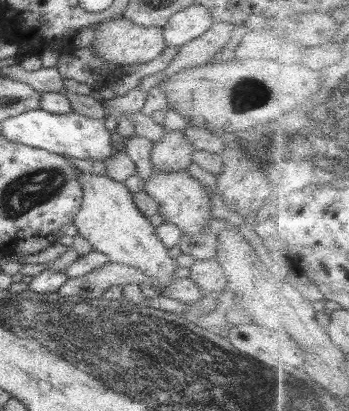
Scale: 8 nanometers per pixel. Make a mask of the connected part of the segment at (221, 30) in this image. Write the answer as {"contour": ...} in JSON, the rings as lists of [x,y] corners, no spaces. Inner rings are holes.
{"contour":[[[214,23],[210,31],[180,46],[178,54],[162,73],[165,76],[171,76],[183,69],[204,66],[230,41],[232,31],[234,31],[234,25],[230,23]]]}

